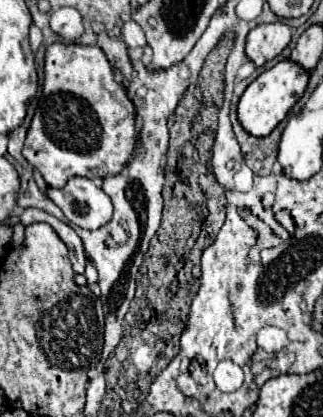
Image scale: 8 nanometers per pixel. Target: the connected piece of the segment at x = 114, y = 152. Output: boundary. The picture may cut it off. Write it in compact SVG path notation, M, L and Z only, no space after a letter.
M55 42L45 52L45 80L41 90L41 100L31 120L27 140L23 146L25 160L37 168L51 188L63 188L69 178L105 178L109 174L119 174L133 156L135 138L135 106L127 96L121 82L115 80L113 66L109 64L105 52L97 46L83 44L63 44Z

